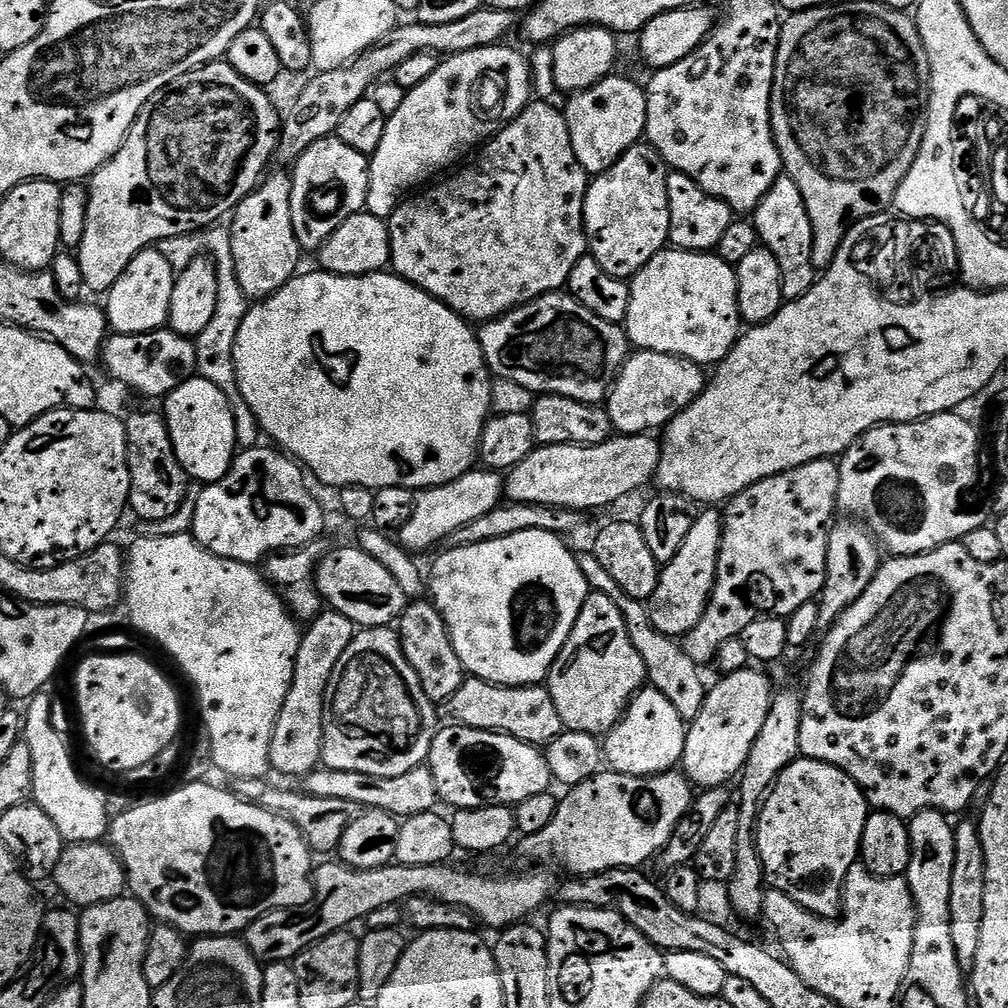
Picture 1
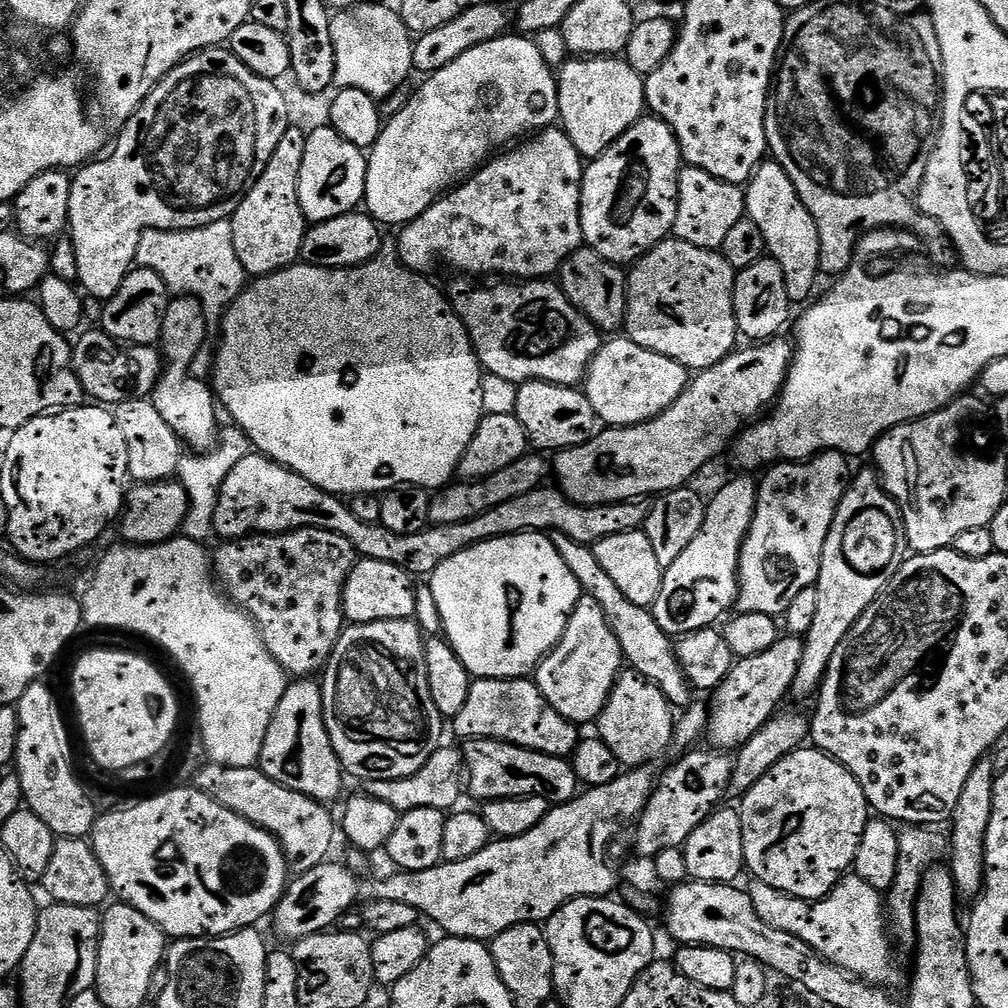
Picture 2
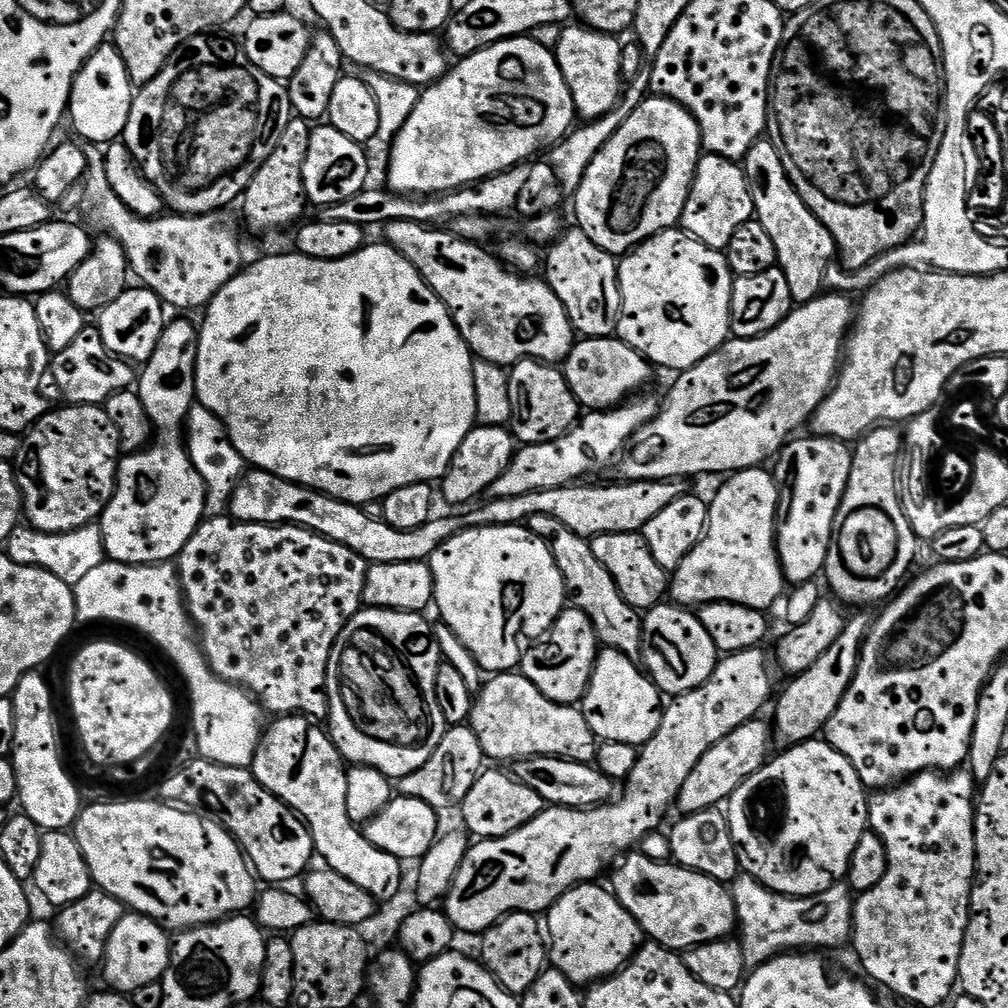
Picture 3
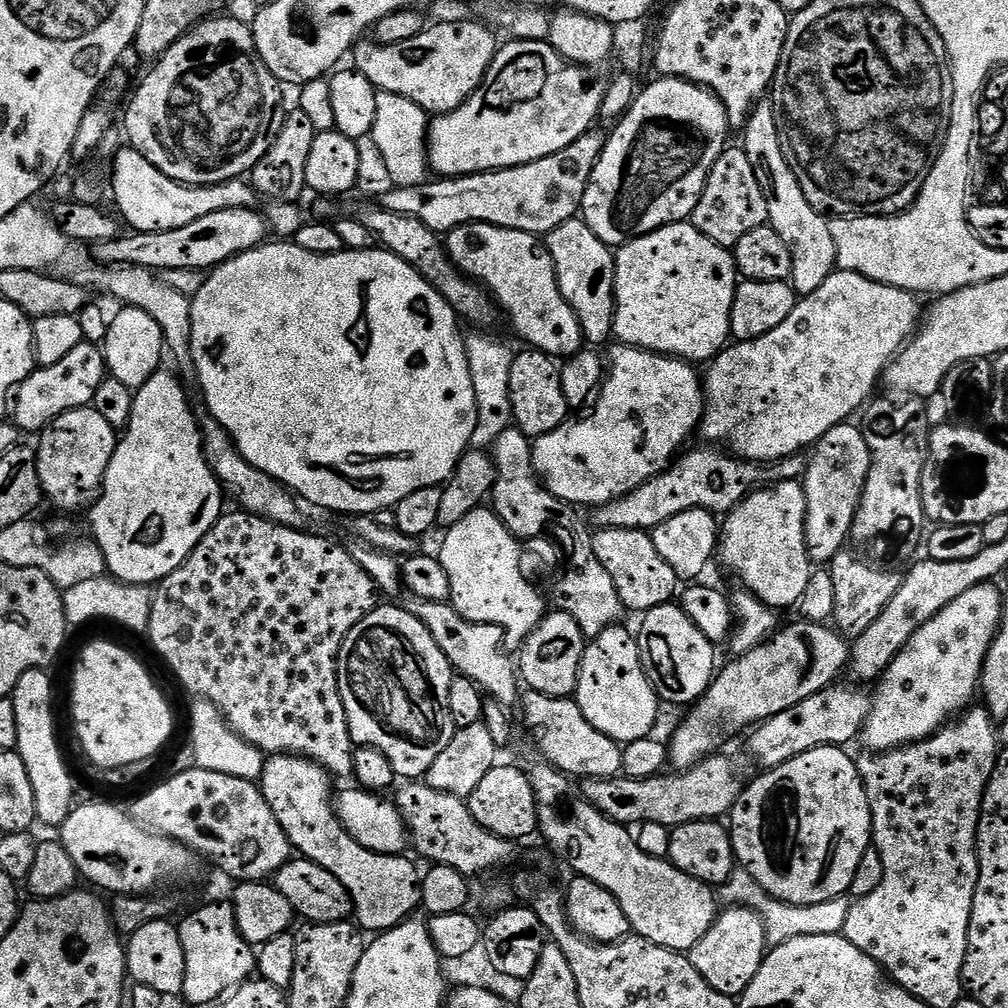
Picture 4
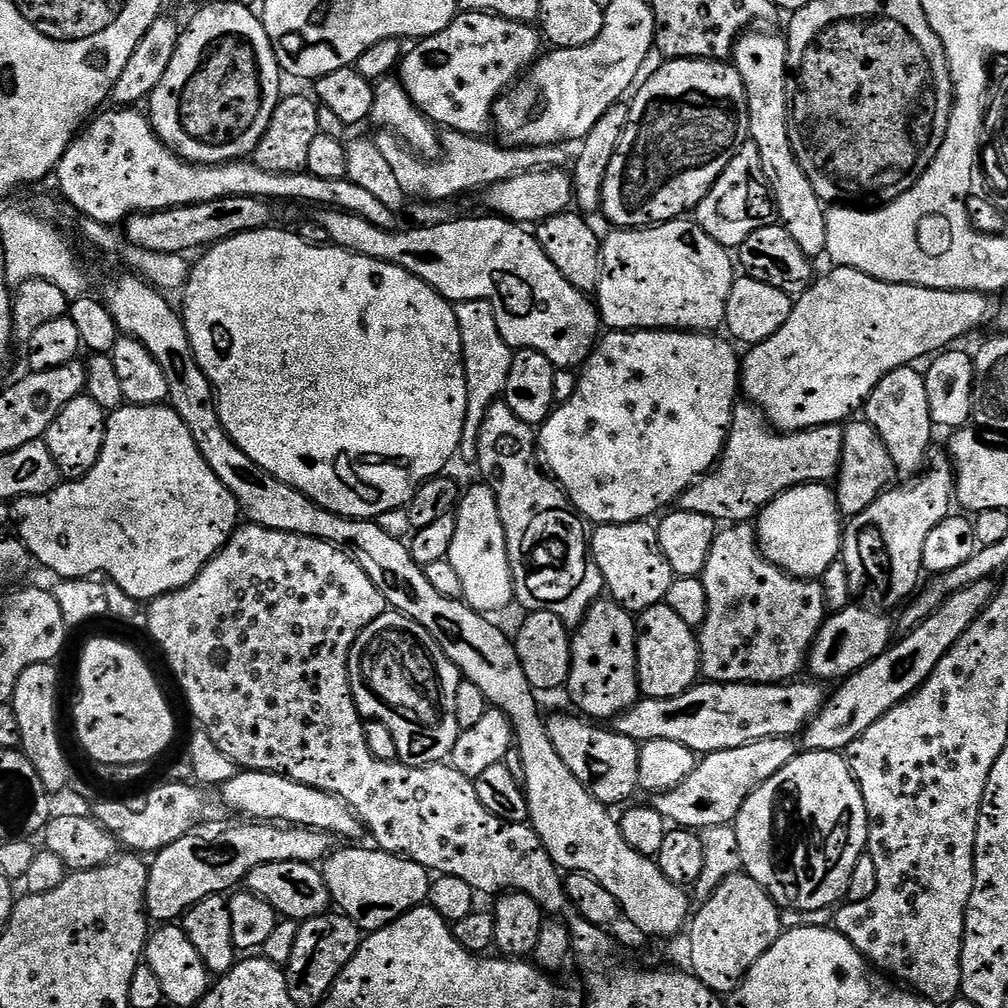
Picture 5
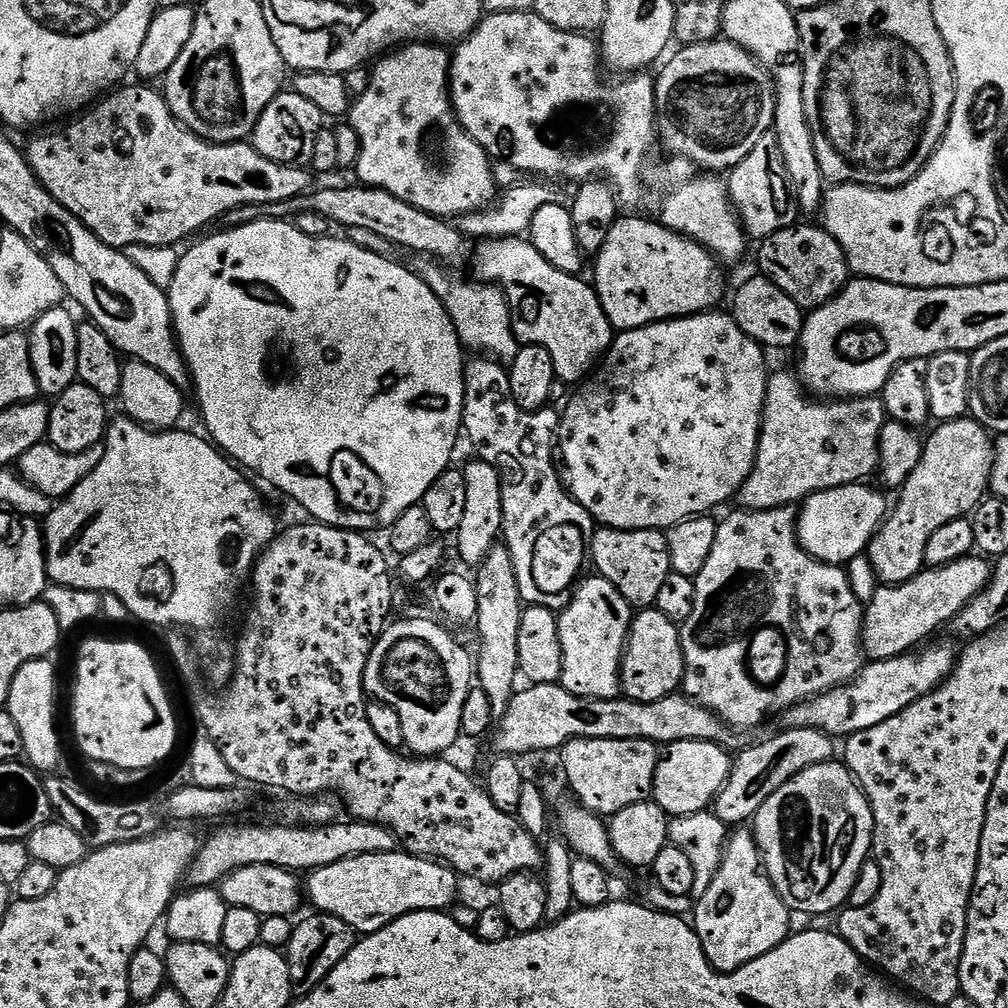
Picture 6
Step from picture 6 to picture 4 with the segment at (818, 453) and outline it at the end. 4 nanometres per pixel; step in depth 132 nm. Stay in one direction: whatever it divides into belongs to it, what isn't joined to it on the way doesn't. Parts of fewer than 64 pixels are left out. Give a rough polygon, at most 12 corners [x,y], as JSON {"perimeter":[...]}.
{"perimeter":[[696,448],[595,527],[651,533],[682,510],[727,514],[761,486],[800,480],[805,457],[771,466]]}

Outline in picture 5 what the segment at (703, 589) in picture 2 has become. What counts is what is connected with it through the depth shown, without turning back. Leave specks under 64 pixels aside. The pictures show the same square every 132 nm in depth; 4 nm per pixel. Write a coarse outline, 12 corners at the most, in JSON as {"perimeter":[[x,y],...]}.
{"perimeter":[[827,483],[799,484],[761,510],[763,555],[819,581],[846,528]]}

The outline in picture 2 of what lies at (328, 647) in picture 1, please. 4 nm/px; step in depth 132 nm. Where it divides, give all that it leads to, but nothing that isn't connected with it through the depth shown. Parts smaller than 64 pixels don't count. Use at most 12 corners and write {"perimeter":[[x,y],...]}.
{"perimeter":[[289,683],[258,767],[321,802],[346,773],[326,730],[324,689]]}

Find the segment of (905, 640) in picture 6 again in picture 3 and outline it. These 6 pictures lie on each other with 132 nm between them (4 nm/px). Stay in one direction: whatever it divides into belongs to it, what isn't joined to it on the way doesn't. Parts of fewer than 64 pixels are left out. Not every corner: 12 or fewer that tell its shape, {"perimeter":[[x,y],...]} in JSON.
{"perimeter":[[763,647],[664,708],[624,793],[476,840],[457,933],[547,913],[661,827],[705,754],[773,699]]}

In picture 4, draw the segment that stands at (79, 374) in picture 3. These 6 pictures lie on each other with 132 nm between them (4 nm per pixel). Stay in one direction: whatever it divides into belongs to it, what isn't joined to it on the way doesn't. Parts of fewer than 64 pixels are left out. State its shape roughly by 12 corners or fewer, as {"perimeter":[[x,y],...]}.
{"perimeter":[[99,343],[37,367],[14,393],[14,424],[39,434],[91,405],[109,375]]}

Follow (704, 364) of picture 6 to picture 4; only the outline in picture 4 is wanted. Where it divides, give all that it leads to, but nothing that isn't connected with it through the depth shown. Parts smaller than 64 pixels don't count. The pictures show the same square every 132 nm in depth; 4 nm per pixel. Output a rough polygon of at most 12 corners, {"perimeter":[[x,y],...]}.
{"perimeter":[[617,343],[581,420],[532,440],[544,489],[599,506],[677,459],[701,373]]}

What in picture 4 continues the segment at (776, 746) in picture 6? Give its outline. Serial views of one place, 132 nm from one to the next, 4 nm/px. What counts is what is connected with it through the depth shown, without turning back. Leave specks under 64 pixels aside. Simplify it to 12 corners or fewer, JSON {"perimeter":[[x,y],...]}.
{"perimeter":[[710,755],[684,772],[583,781],[615,824],[720,820],[746,787]]}

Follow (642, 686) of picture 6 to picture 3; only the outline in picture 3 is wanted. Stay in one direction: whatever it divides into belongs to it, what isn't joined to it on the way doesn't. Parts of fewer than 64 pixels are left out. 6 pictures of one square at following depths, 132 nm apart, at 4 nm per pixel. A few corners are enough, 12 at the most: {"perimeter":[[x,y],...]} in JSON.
{"perimeter":[[643,613],[642,664],[665,697],[702,686],[718,663],[699,615]]}

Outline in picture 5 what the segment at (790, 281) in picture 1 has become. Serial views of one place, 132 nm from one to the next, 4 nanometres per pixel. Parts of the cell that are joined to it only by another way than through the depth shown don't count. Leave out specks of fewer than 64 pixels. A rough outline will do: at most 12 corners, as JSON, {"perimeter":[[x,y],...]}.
{"perimeter":[[736,41],[750,140],[779,223],[813,258],[826,208],[788,137],[788,41]]}

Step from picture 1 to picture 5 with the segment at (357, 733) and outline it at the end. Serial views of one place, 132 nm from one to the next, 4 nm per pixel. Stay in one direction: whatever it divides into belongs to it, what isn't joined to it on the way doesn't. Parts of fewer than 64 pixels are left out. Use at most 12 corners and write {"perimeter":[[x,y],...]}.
{"perimeter":[[401,612],[348,655],[365,721],[411,768],[447,761],[461,734],[460,671]]}

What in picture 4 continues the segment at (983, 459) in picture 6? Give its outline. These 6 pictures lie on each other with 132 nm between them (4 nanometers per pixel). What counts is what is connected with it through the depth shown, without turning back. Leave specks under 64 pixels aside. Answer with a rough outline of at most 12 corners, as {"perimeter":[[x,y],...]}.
{"perimeter":[[851,550],[830,563],[835,627],[860,636],[898,594],[901,573]]}

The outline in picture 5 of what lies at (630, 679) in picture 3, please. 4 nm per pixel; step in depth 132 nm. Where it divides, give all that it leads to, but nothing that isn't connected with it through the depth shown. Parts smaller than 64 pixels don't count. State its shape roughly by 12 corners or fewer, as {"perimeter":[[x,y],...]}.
{"perimeter":[[597,600],[572,636],[566,692],[596,722],[641,699],[636,620]]}

